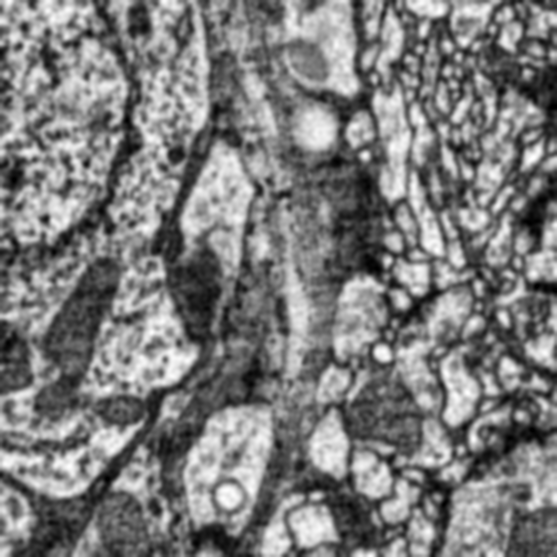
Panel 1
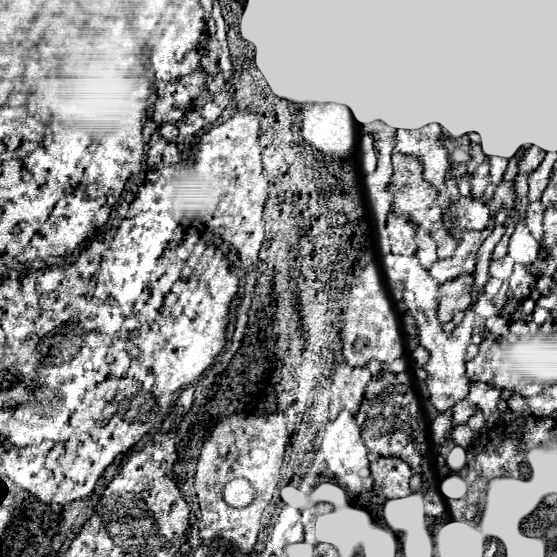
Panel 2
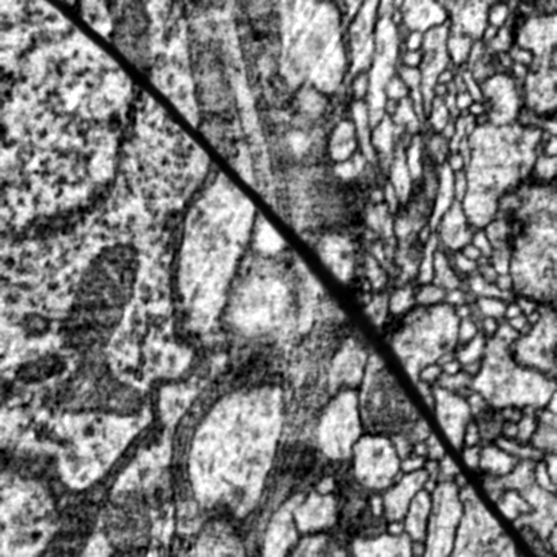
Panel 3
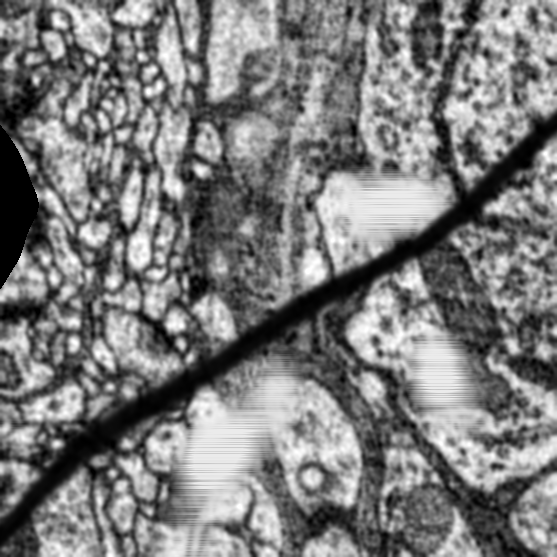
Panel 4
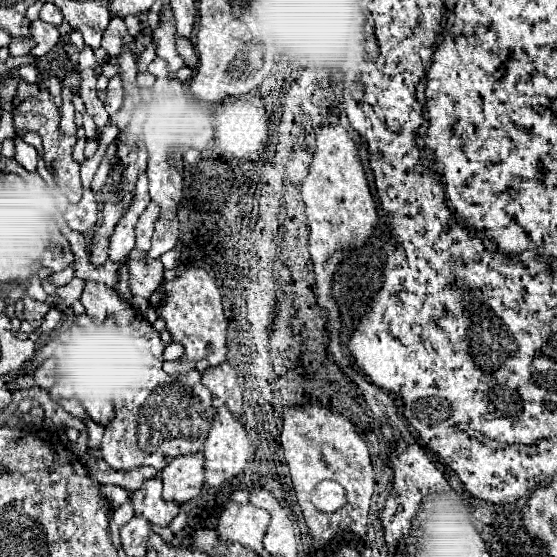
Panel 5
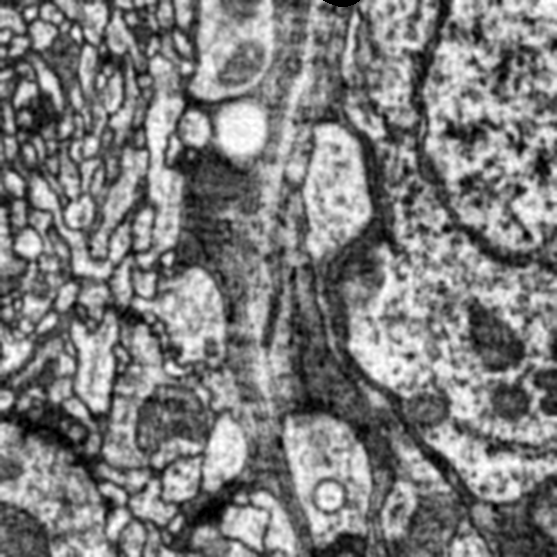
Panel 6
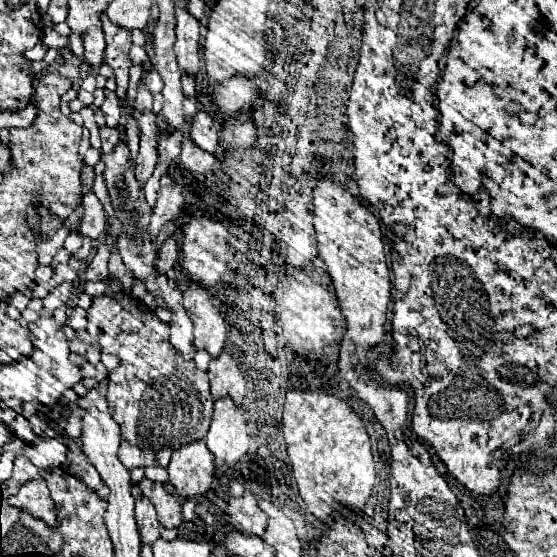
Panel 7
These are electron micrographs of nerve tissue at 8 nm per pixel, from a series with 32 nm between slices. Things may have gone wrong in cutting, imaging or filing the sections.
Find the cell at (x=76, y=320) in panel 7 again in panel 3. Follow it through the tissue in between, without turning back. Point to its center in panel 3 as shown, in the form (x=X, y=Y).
(x=467, y=327)

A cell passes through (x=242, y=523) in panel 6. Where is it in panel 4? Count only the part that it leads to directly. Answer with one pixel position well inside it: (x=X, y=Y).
(x=225, y=502)

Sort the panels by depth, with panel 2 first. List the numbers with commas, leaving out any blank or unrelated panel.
2, 6, 5, 1, 4, 3, 7

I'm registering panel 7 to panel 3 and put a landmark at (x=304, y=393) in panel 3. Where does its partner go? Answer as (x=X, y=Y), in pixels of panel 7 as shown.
(x=264, y=404)

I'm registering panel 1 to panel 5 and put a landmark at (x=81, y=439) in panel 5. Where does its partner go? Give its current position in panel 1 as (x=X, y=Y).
(x=475, y=439)

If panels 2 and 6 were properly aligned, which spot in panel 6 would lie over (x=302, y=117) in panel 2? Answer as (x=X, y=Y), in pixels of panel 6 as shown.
(x=270, y=121)

